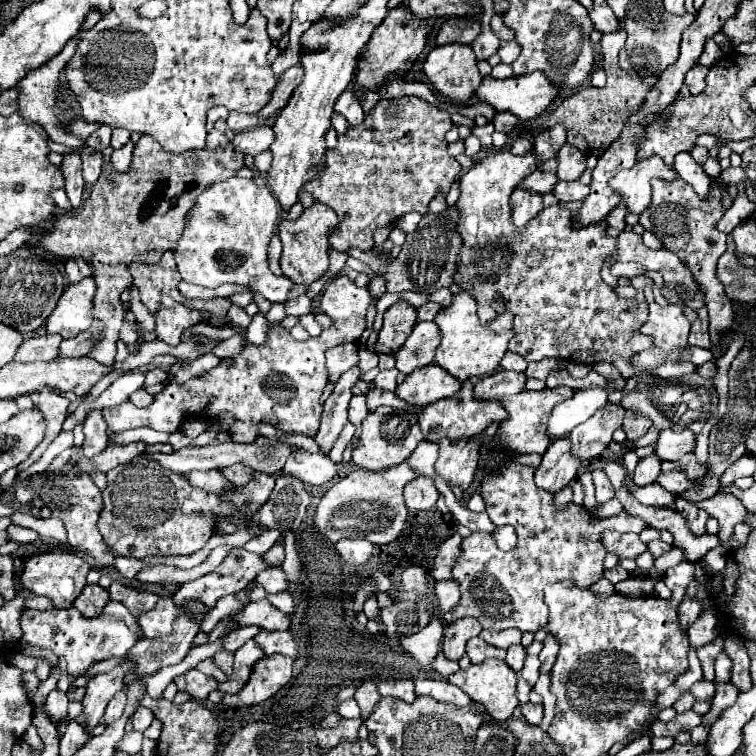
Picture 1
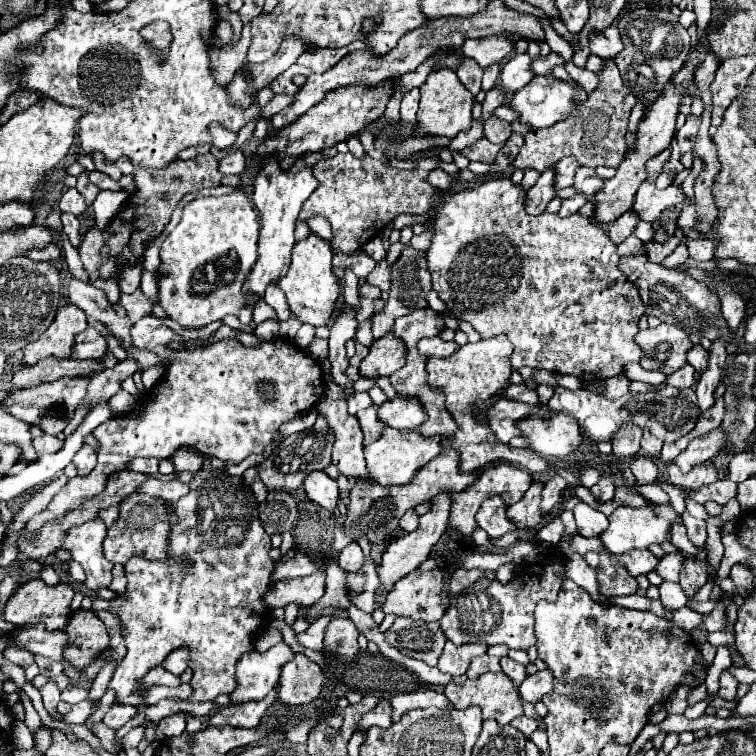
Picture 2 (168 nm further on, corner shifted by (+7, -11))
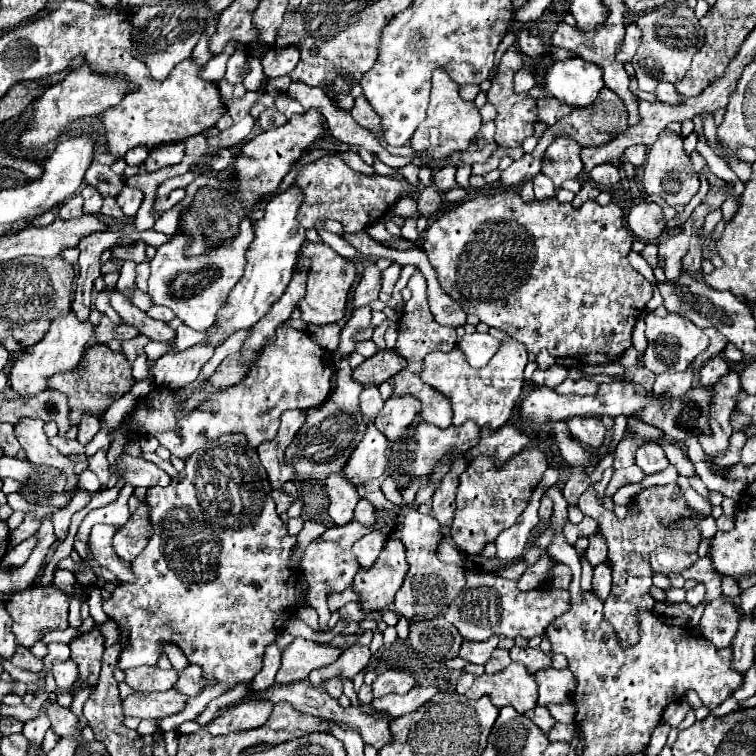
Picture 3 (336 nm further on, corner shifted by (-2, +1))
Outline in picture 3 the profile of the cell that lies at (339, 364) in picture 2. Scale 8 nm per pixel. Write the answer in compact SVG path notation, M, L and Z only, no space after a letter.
M368 266L362 274L362 280L358 282L354 290L352 306L360 308L360 306L370 304L372 300L378 298L378 292L380 292L380 272L376 270L376 266Z

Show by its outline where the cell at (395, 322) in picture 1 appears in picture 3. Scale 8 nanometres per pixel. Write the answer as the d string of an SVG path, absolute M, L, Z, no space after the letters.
M380 350L368 360L364 360L354 370L352 378L360 384L382 384L404 366L406 366L406 360L396 350Z

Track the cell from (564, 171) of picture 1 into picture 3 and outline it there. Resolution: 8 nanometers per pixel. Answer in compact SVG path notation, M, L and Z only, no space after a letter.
M606 162L606 164L600 164L600 166L592 168L590 178L600 186L614 186L614 182L620 182L620 172L618 172L616 166Z

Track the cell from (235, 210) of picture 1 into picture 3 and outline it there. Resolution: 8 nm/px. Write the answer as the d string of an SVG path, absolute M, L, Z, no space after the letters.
M244 216L240 220L240 232L234 238L224 240L220 246L206 248L206 252L200 256L186 256L194 238L188 232L178 230L166 244L158 248L150 262L152 272L148 280L148 294L152 296L152 302L172 308L186 326L198 332L206 332L216 322L218 312L226 306L230 290L242 278L246 252L254 238L254 222Z

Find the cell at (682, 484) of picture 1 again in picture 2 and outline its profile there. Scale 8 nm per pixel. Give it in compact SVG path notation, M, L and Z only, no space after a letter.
M723 478L723 480L717 480L713 484L707 484L707 486L701 486L699 490L689 490L685 492L687 498L699 502L699 504L705 504L709 500L717 502L717 504L727 504L733 496L737 494L737 484L731 482L729 478Z

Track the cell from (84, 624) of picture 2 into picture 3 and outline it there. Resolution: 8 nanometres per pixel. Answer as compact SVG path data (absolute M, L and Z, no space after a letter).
M94 626L90 632L78 634L70 642L70 648L72 648L72 660L80 670L80 678L76 686L82 688L96 684L102 666L102 654L104 654L104 636L100 634L100 628Z

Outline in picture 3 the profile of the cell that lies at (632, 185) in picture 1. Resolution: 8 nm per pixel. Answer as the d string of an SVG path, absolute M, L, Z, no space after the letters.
M662 132L658 142L648 150L648 162L644 166L644 192L660 196L668 206L680 206L688 204L698 188L700 182L698 176L692 172L690 158L682 148L682 136L678 136L676 132Z

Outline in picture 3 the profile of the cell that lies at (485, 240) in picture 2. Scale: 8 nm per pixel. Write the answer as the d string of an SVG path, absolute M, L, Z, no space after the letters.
M506 188L506 190L490 194L490 196L472 194L470 198L452 204L426 230L424 252L428 254L428 260L430 260L432 268L438 274L438 282L440 282L442 290L448 296L452 296L458 304L462 304L462 308L466 308L466 314L476 314L488 326L494 326L494 328L506 332L510 338L522 342L528 352L540 354L540 350L546 348L556 358L570 356L570 358L578 360L580 364L608 364L608 362L616 362L624 354L624 350L628 350L632 346L634 324L636 324L638 316L644 312L644 308L646 308L646 304L648 304L648 300L652 298L652 292L654 292L654 286L642 274L638 274L628 262L628 252L632 248L632 242L634 242L632 234L624 224L624 212L618 204L600 206L594 200L588 200L580 208L574 208L568 202L560 204L556 198L544 198L544 200L534 198L530 202L524 202L522 196L516 190Z

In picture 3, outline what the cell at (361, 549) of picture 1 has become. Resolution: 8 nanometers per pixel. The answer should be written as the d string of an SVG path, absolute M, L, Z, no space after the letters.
M374 530L374 532L362 536L360 540L356 540L354 546L352 546L352 552L356 554L358 562L364 568L370 568L374 564L374 560L378 558L384 542L386 542L386 536L380 530Z

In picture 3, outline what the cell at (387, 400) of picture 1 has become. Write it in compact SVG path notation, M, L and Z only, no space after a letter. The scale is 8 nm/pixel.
M370 420L364 438L356 446L344 468L344 476L352 484L366 484L370 478L380 478L386 472L386 466L388 466L388 438Z

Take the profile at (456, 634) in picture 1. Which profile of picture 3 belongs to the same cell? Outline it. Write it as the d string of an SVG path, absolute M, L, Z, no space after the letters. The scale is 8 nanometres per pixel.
M490 636L484 642L472 642L472 640L464 640L460 646L458 656L472 662L472 664L486 664L486 660L490 660L492 650L498 646L500 636Z

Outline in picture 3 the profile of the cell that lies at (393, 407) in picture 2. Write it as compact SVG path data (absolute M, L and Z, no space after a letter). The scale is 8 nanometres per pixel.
M392 394L384 402L384 408L376 416L374 424L390 442L394 442L406 436L406 430L418 418L418 412L420 412L420 404L418 400L414 400L414 396Z

